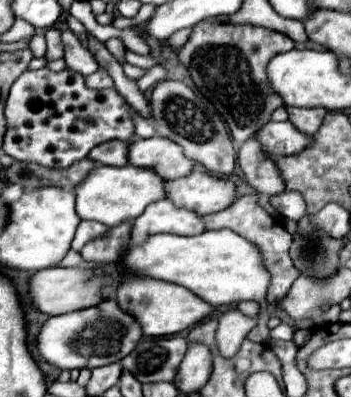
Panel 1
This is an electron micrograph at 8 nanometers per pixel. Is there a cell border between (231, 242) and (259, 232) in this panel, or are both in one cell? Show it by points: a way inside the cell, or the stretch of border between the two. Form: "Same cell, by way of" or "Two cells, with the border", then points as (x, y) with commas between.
Two cells, with the border (207, 230), (231, 229), (238, 233), (238, 235), (243, 235), (246, 239), (249, 239), (256, 247), (259, 247), (271, 273), (269, 287)

